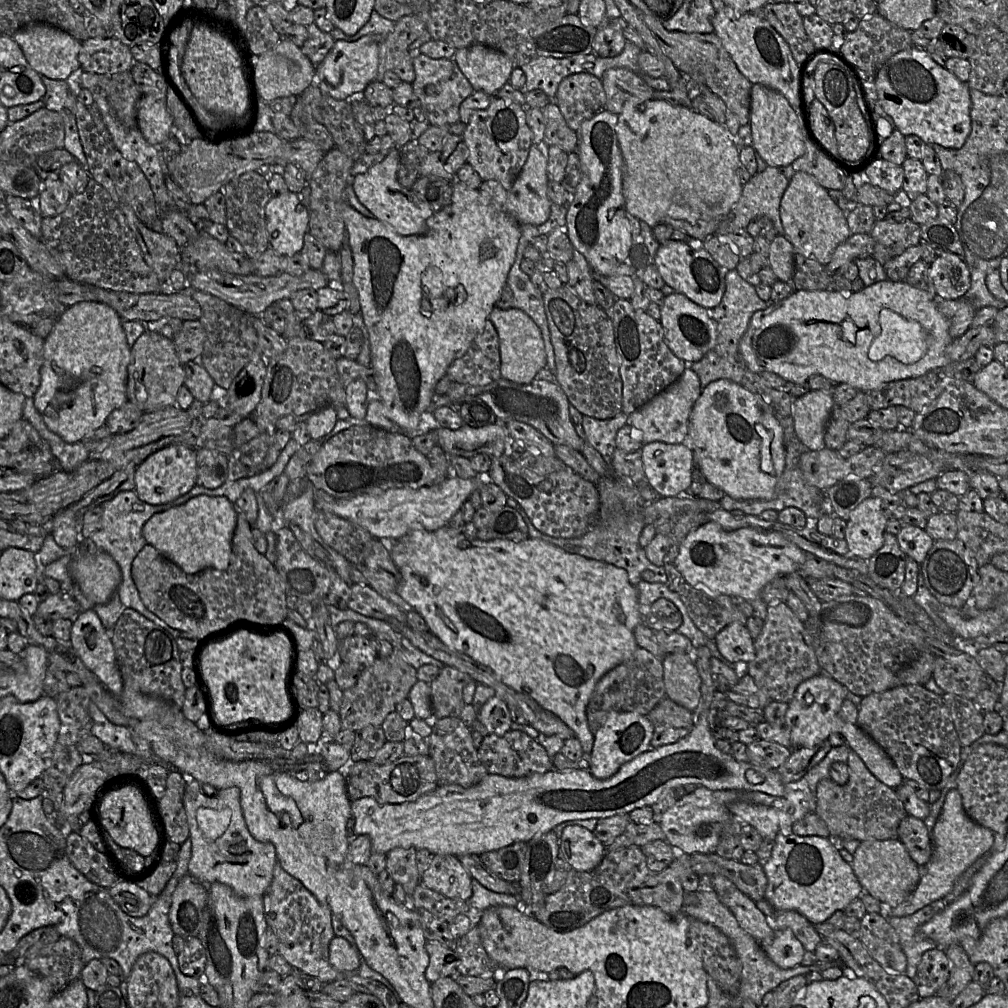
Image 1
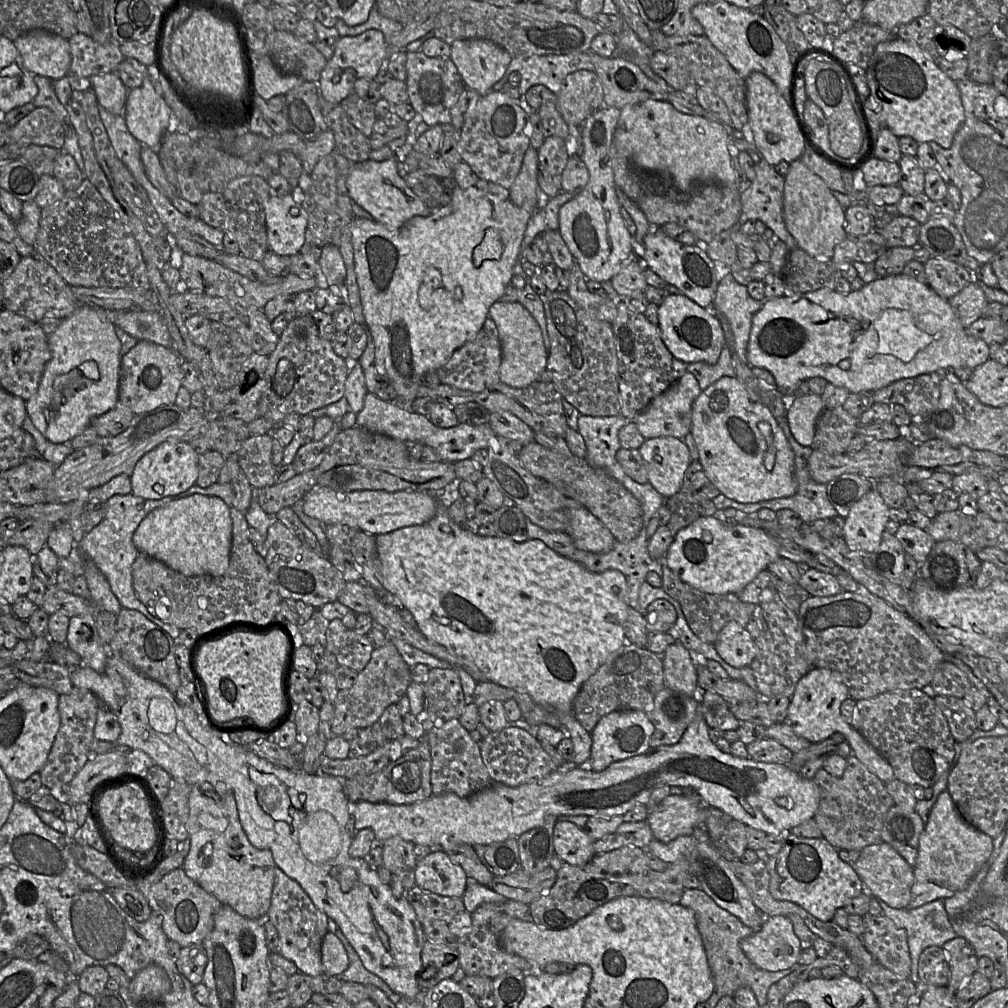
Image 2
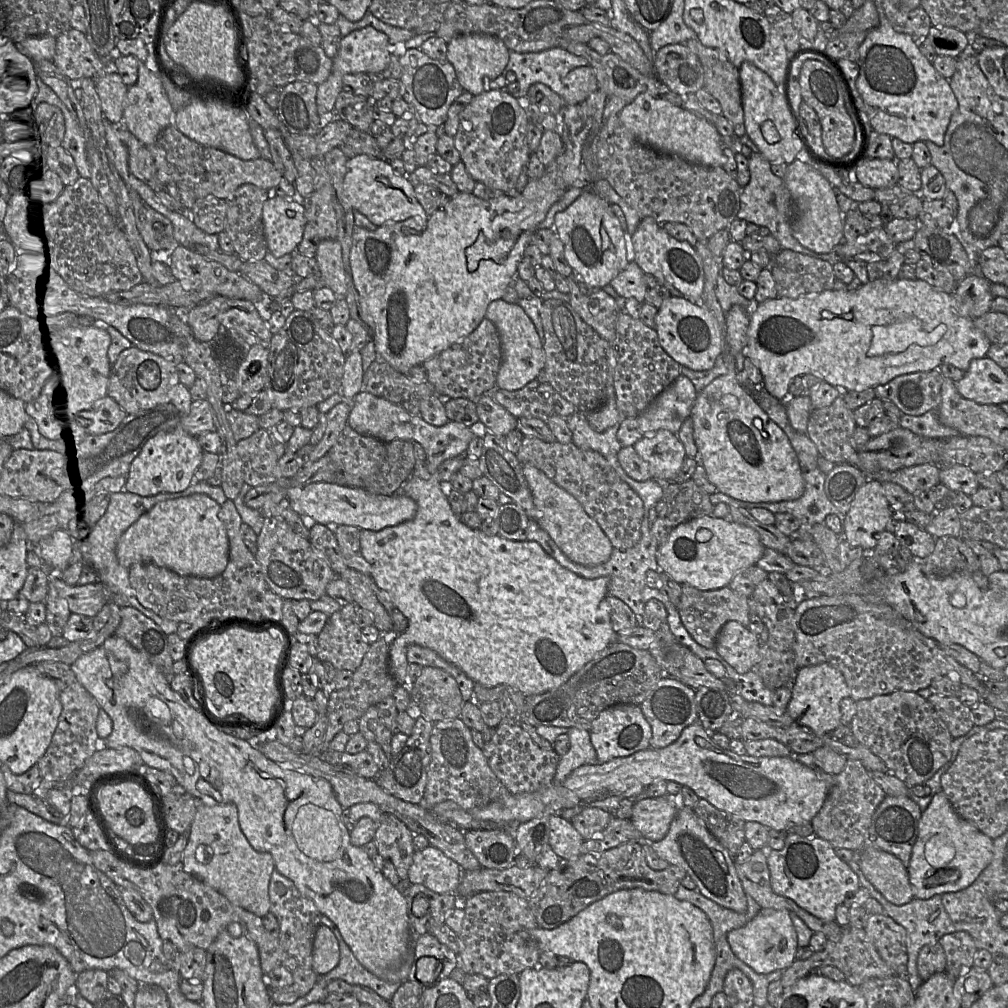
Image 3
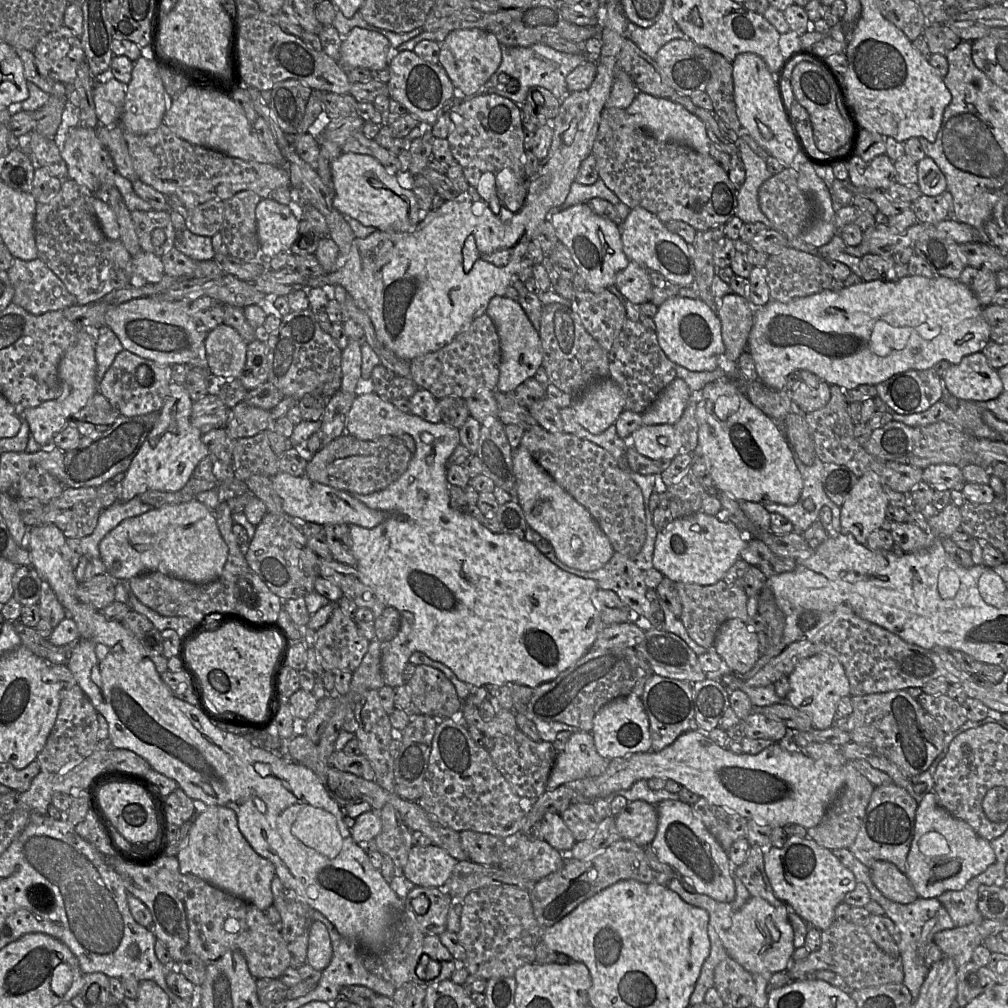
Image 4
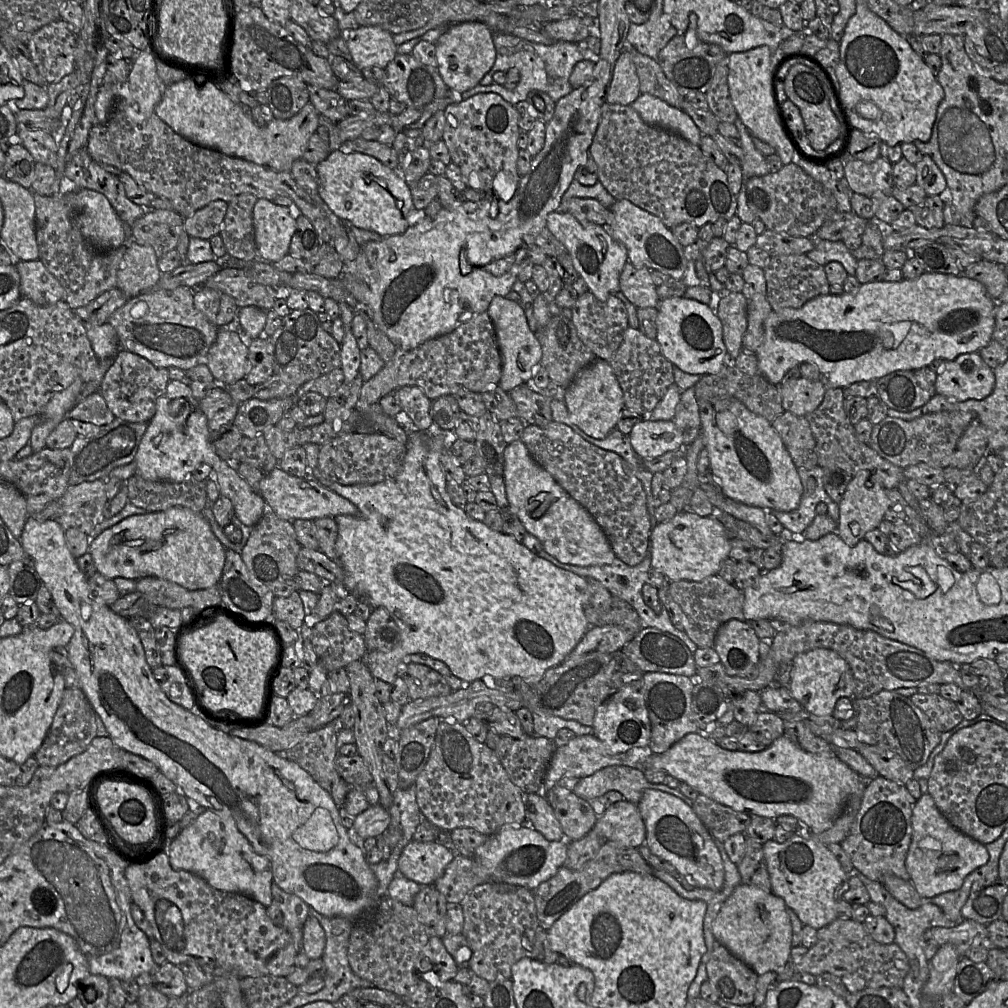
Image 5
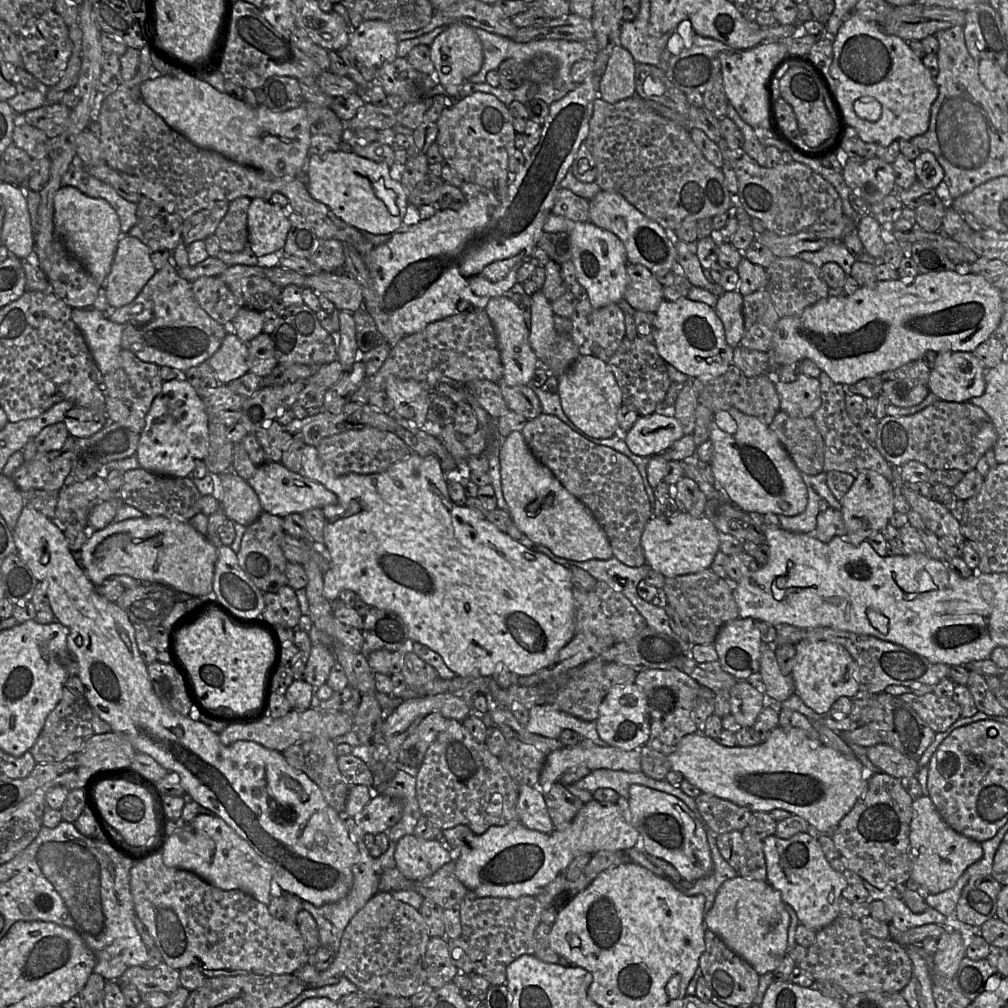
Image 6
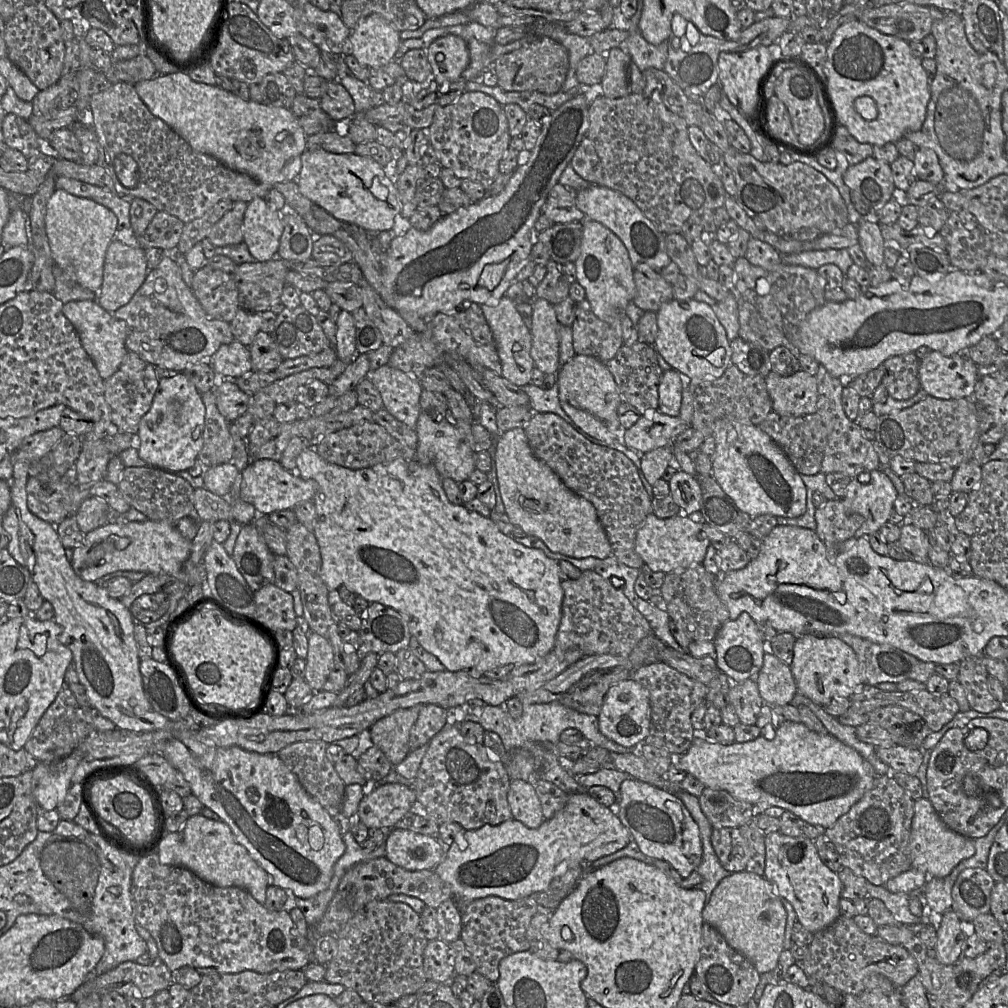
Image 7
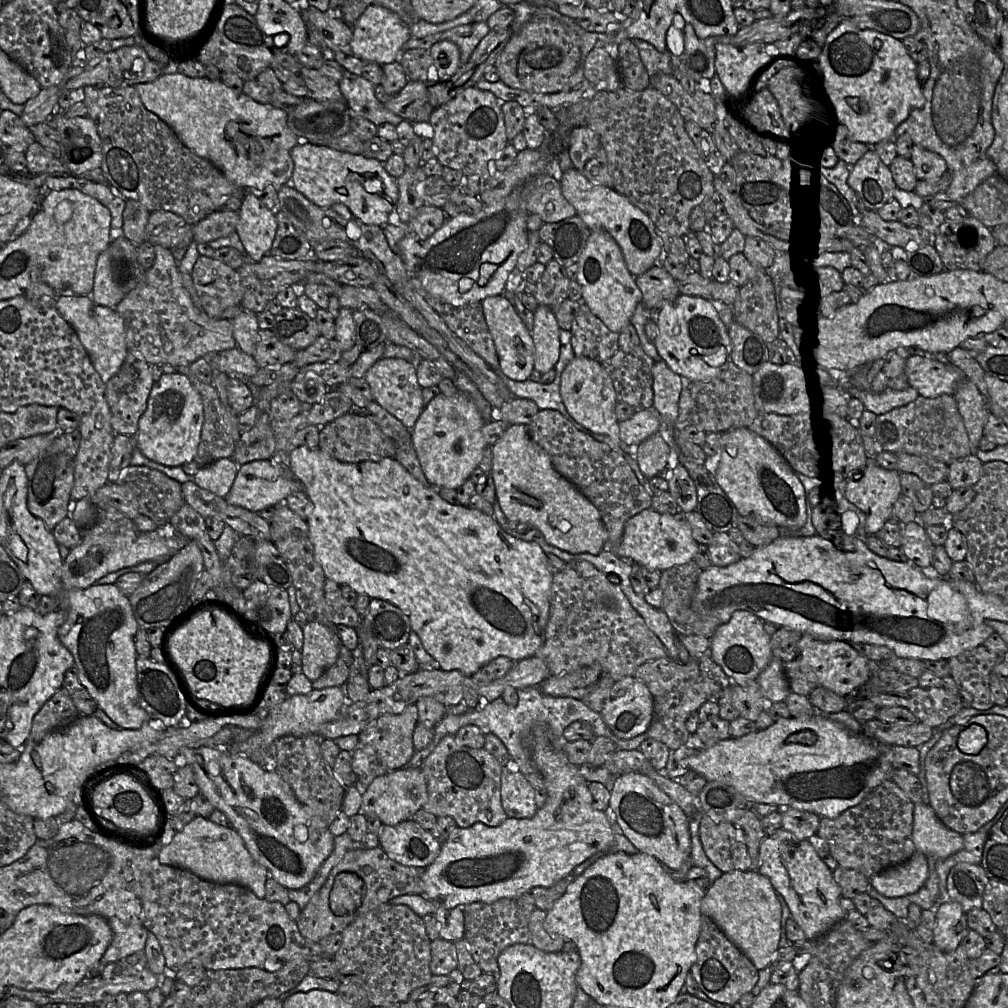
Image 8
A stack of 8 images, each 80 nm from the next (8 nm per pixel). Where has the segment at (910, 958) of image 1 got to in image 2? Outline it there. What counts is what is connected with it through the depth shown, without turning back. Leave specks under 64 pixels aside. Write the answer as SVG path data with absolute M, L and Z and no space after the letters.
M881 899L877 900L883 915L906 931L911 957L909 978L914 984L919 985L918 960L922 951L929 946L942 947L945 942L957 936L943 900L937 899L914 909L894 909Z

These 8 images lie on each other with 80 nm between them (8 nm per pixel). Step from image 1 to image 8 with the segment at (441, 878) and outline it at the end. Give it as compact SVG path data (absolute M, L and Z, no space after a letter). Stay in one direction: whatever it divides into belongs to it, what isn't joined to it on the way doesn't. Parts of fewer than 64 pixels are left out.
M415 820L397 825L382 824L378 833L380 847L388 857L405 866L426 868L437 858L442 842Z

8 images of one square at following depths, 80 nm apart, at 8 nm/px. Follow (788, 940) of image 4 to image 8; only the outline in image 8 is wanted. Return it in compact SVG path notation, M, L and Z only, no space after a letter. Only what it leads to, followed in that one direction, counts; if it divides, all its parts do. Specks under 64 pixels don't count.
M733 870L723 873L706 890L701 913L708 916L756 967L768 967L779 949L782 907L769 878L758 871Z

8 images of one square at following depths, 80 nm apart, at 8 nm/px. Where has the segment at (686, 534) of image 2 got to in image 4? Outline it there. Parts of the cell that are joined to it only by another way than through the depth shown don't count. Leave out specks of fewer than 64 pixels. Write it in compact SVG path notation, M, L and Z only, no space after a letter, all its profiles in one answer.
M703 512L674 519L663 531L658 532L653 553L653 568L673 582L698 584L702 586L713 585L722 580L726 572L740 559L740 553L745 547L748 538L731 521L720 520Z

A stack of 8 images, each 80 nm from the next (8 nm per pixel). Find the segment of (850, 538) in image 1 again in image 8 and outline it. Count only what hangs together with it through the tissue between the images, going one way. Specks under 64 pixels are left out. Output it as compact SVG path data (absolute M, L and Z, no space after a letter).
M869 461L860 473L847 478L843 495L865 513L865 531L871 535L877 534L887 521L900 494L900 472Z

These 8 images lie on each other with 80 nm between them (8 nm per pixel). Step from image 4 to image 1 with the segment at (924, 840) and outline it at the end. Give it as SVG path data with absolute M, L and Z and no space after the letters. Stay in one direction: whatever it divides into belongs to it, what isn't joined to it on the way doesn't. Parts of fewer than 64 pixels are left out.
M949 789L941 813L933 827L931 841L932 855L929 862L922 867L917 887L903 903L895 908L889 908L890 916L912 915L926 905L946 897L963 872L991 849L994 832L974 822L963 808L960 793L956 789Z

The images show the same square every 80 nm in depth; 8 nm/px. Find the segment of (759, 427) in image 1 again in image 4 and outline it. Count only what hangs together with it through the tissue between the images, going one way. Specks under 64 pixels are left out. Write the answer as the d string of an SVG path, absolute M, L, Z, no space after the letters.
M727 378L708 383L696 396L698 422L698 454L707 461L717 491L725 492L737 501L795 505L803 489L803 480L797 469L794 453L785 437L781 421L774 421L754 406Z

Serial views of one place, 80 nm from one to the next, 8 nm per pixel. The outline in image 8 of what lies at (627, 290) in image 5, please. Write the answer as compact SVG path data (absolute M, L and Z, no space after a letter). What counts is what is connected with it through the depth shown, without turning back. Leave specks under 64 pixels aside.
M661 265L636 276L635 283L642 294L641 302L656 313L680 294L677 281Z

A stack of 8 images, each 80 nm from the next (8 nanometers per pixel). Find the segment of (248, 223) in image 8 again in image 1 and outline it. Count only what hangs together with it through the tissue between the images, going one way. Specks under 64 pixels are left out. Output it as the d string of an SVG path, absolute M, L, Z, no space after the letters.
M287 191L279 196L272 196L265 207L265 215L269 247L287 257L300 253L304 235L308 232L309 211L301 203L299 194Z

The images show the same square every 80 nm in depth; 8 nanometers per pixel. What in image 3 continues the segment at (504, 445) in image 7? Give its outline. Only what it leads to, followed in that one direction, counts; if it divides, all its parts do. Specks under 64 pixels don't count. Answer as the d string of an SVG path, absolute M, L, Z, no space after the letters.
M525 463L523 474L531 490L536 508L536 521L554 540L572 562L593 567L606 562L614 547L599 524L591 518L581 503L562 487L554 483L541 470Z

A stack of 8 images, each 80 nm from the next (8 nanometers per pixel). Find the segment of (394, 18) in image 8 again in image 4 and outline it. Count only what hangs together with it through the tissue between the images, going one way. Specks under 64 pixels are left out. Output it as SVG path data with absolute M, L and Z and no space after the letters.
M354 27L343 39L339 63L342 68L382 70L393 57L388 38L380 32Z

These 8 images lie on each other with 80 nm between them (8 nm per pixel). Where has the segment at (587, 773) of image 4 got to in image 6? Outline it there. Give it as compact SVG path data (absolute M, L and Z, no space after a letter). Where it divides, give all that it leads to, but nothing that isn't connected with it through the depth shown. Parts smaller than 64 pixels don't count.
M582 739L574 746L565 746L550 752L541 770L538 787L549 787L559 782L560 777L570 768L585 766L591 771L597 769L641 771L641 748L631 751L615 747L600 747L589 739Z

